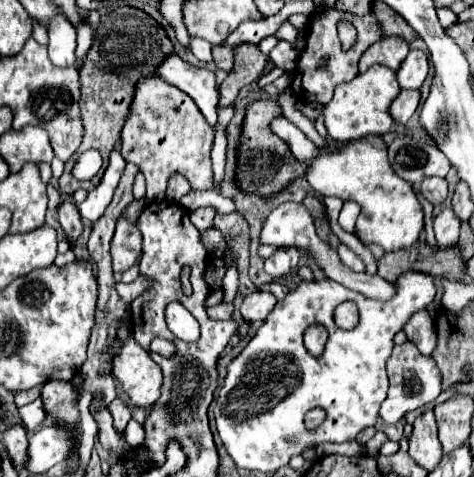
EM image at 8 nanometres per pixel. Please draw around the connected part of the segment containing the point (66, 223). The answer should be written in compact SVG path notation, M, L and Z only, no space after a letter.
M63 201L57 209L57 221L65 229L67 239L71 243L71 249L75 249L75 243L77 243L79 235L83 233L83 223L81 223L81 215L79 215L77 205L73 201Z

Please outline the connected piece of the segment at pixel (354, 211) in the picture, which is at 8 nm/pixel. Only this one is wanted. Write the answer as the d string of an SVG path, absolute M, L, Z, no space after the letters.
M345 201L343 209L341 209L341 213L339 213L339 225L341 225L345 231L353 233L357 215L359 215L359 205L353 203L353 201Z

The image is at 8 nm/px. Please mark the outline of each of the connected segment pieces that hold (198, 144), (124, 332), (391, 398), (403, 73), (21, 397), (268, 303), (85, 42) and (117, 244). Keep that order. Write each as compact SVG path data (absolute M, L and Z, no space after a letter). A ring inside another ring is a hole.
M147 75L135 83L135 99L131 101L127 123L121 129L121 155L143 171L147 179L147 201L165 199L167 181L175 173L183 175L195 191L213 189L211 147L213 131L189 95L183 95L157 75Z
M123 325L117 331L121 343L119 355L113 363L113 375L121 381L123 391L129 395L135 407L153 407L159 399L163 375L149 353L131 339L131 325Z
M405 341L403 345L395 345L391 357L387 359L387 375L389 375L389 395L381 405L381 419L385 423L397 423L409 411L415 411L431 401L435 401L441 393L441 371L433 357L425 357L419 349Z
M409 51L401 67L397 69L397 81L401 89L419 89L429 73L429 63L425 51Z
M33 387L31 391L17 391L15 393L15 405L23 407L23 405L35 401L39 397L39 393L41 393L41 387Z
M253 291L253 293L249 293L249 295L243 299L239 311L241 311L241 315L243 315L243 319L245 319L247 323L265 321L267 315L273 311L275 303L277 303L277 299L275 299L273 293Z
M84 23L77 28L77 47L75 55L77 59L80 59L87 54L89 48L92 45L93 31L89 25Z
M125 215L119 217L113 241L111 241L111 257L113 257L113 271L127 271L141 259L141 235L137 225L129 223Z

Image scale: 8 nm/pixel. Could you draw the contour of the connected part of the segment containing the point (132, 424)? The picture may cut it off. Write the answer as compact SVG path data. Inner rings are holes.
M131 419L125 429L125 440L133 448L139 447L144 441L143 426L136 420Z

